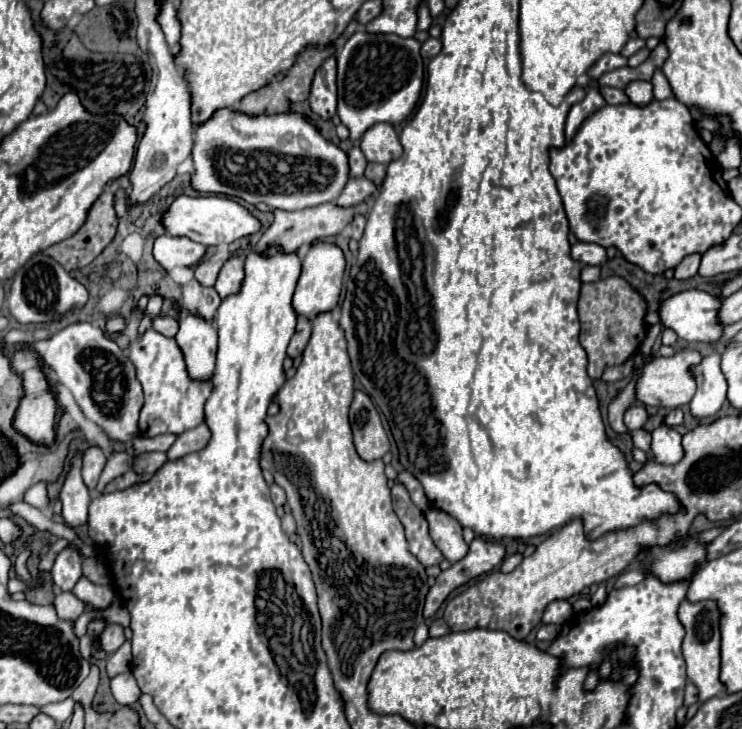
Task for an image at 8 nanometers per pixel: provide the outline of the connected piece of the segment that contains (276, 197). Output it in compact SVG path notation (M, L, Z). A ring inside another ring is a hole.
M220 108L204 124L196 126L192 160L194 172L190 178L190 186L196 192L226 194L230 198L242 198L250 204L264 202L274 210L302 210L308 206L334 202L350 180L348 154L330 140L326 140L316 130L316 126L308 122L308 118L300 112L250 116L232 108Z

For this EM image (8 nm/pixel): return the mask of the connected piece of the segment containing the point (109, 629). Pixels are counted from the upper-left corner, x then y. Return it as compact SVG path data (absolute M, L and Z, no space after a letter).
M106 622L104 630L98 634L98 644L104 652L116 652L124 644L124 628L120 624L110 624Z

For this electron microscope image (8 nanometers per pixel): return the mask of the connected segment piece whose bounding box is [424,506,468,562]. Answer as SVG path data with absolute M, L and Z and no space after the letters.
M430 506L424 514L430 524L430 536L444 558L448 558L450 562L458 562L460 558L464 558L464 554L468 552L468 544L462 538L460 522L434 506Z

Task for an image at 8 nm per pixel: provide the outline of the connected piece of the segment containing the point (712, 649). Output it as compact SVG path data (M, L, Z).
M682 600L678 608L678 618L686 630L684 642L682 642L682 654L688 668L688 680L696 684L700 702L706 702L708 698L722 696L724 686L718 680L720 672L720 608L716 600L704 600L704 602L690 602Z

